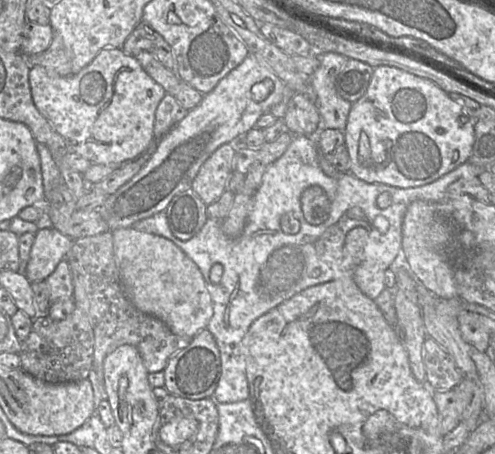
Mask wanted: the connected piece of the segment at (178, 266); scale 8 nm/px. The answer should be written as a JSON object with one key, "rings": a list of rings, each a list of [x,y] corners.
{"rings":[[[120,228],[111,233],[120,282],[133,305],[163,321],[178,336],[194,337],[206,329],[213,316],[213,302],[195,262],[164,237],[132,228]]]}

